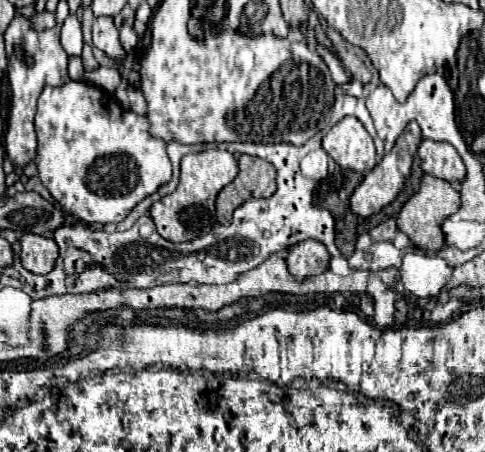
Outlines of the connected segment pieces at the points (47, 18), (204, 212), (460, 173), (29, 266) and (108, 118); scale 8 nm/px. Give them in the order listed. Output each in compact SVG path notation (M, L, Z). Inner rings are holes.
M40 12L32 18L32 26L36 30L46 30L46 28L54 28L56 26L56 18L54 18L54 12Z
M210 148L210 150L198 152L198 154L184 156L180 168L182 168L182 174L180 174L178 188L172 194L158 200L150 208L150 216L156 224L158 234L170 242L186 242L186 240L200 238L216 226L214 202L216 202L218 192L236 178L238 160L230 152Z
M422 140L418 156L422 158L422 170L426 174L432 174L446 182L462 182L466 176L466 166L460 154L448 142Z
M24 234L20 238L22 244L22 266L34 274L48 274L54 268L58 258L58 244L54 238L38 236L38 234Z
M70 80L58 88L46 86L38 98L34 124L38 134L38 154L34 162L38 166L42 184L68 214L86 224L118 224L138 202L154 194L162 184L170 182L172 166L166 156L164 140L150 136L148 118L124 110L120 102L90 82Z

